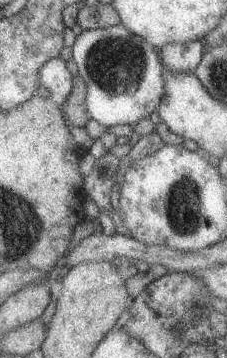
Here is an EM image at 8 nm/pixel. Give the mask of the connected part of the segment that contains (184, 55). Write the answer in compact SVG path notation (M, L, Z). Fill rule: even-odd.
M200 39L183 44L164 44L157 50L164 69L174 73L194 73L205 47Z

